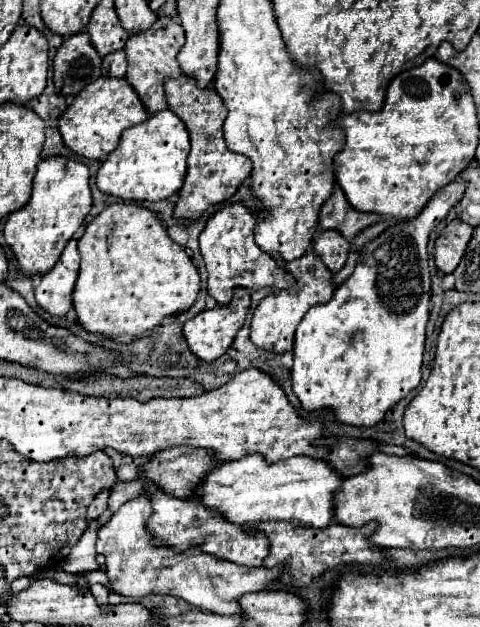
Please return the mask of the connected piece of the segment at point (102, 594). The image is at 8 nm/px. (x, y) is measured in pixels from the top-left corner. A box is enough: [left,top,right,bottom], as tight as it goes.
[91,584,109,608]

